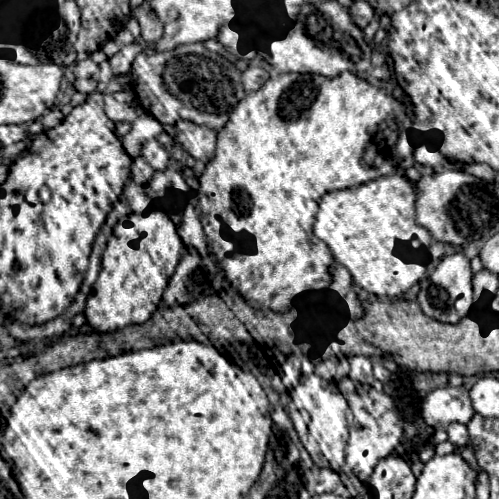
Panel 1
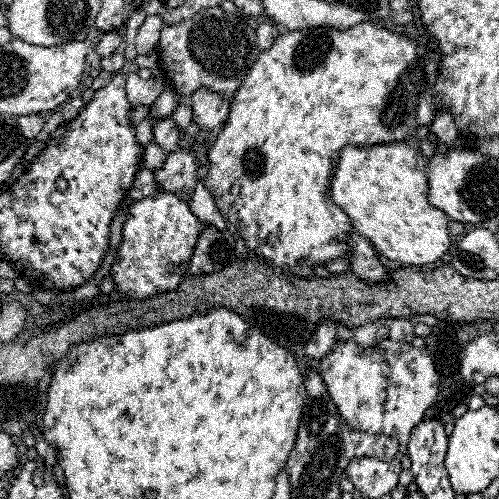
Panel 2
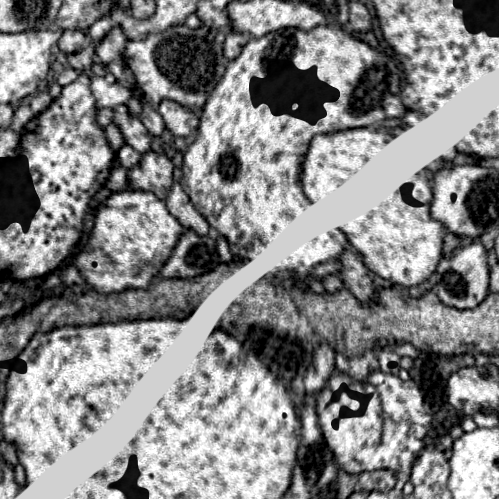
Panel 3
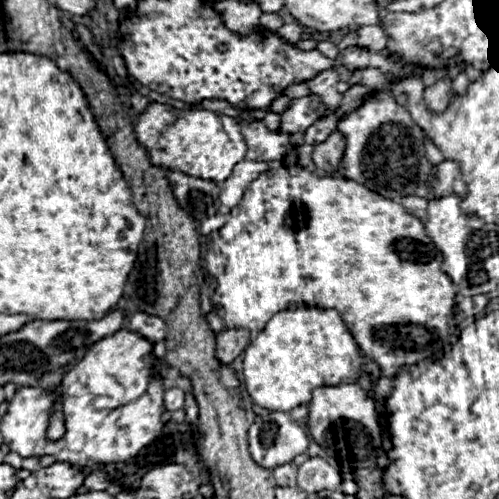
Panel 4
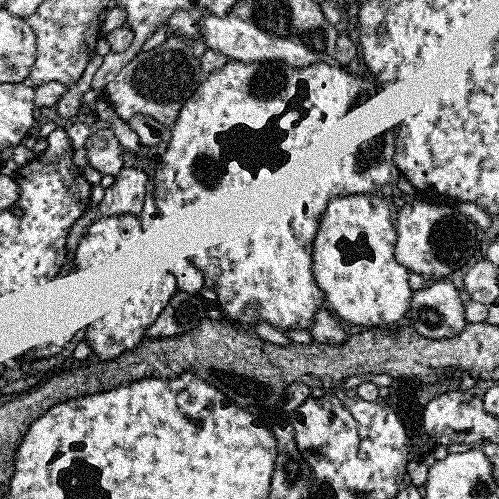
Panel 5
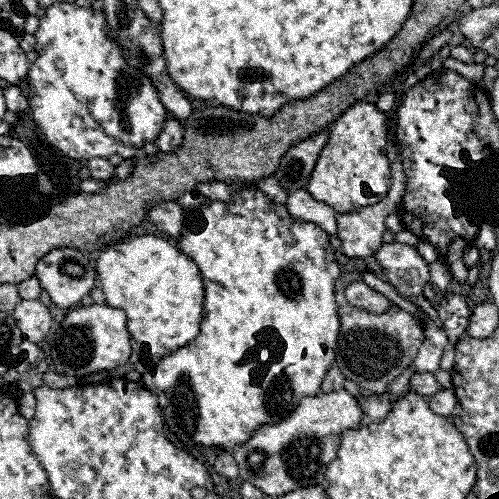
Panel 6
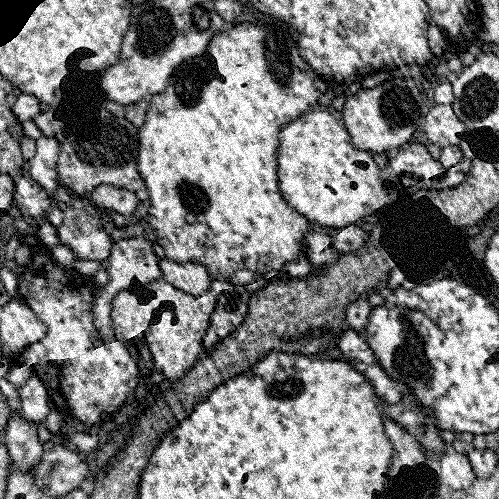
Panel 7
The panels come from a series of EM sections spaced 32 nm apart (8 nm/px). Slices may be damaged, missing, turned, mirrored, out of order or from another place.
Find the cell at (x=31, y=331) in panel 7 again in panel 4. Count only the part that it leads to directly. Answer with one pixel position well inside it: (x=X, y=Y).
(x=242, y=19)

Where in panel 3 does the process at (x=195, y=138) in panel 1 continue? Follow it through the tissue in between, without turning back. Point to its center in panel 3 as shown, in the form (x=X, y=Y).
(x=182, y=123)

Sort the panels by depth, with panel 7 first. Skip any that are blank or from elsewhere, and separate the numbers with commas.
7, 6, 5, 4, 3, 2, 1

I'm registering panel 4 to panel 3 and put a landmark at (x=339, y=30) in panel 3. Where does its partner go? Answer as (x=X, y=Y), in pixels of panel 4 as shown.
(x=451, y=293)

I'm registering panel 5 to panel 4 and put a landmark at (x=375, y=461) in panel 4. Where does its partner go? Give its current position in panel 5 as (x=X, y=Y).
(x=470, y=217)

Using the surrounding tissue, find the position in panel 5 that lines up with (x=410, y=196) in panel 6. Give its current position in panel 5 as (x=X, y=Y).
(x=72, y=213)

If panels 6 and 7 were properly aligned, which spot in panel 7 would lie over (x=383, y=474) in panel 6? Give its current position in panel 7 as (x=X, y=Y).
(x=73, y=27)

